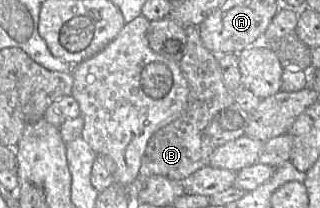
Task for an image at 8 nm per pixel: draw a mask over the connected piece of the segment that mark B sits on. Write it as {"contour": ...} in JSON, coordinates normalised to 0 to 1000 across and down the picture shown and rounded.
{"contour":[[[581,120],[578,139],[581,240],[556,308],[591,418],[584,514],[559,563],[488,625],[466,663],[441,769],[438,851],[503,841],[575,870],[609,822],[653,798],[659,740],[678,702],[766,654],[781,582],[781,543],[759,529],[731,471],[728,433],[759,418],[744,260],[663,255],[634,216],[613,120]]]}

